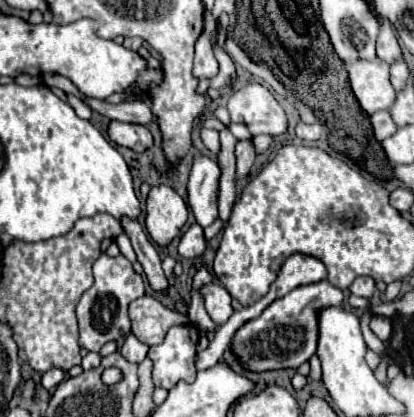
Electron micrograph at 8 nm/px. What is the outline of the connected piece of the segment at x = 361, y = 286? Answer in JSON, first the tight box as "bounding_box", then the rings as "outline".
{"bounding_box":[350,277,376,299],"outline":[[[358,277],[358,279],[350,285],[350,291],[352,291],[354,295],[372,299],[372,295],[374,295],[374,291],[376,291],[376,283],[374,283],[372,277]]]}

